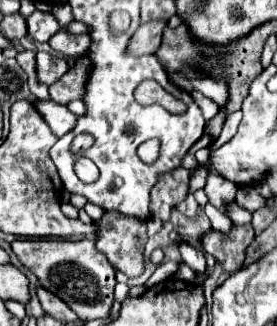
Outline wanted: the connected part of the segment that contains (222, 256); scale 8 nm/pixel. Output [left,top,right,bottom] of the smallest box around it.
[200,223,254,273]

